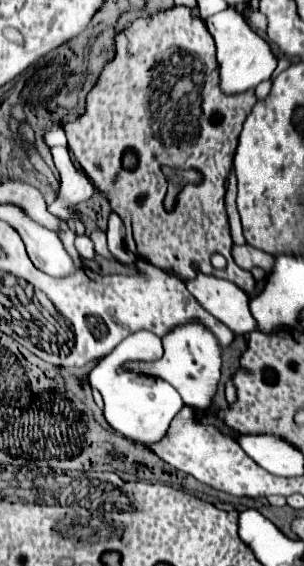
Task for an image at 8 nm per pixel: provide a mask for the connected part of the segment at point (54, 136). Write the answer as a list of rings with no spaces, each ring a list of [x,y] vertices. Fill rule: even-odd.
[[[50,127],[44,139],[46,139],[48,147],[54,147],[54,145],[66,145],[66,135],[64,135],[64,129],[62,129],[62,127]]]

